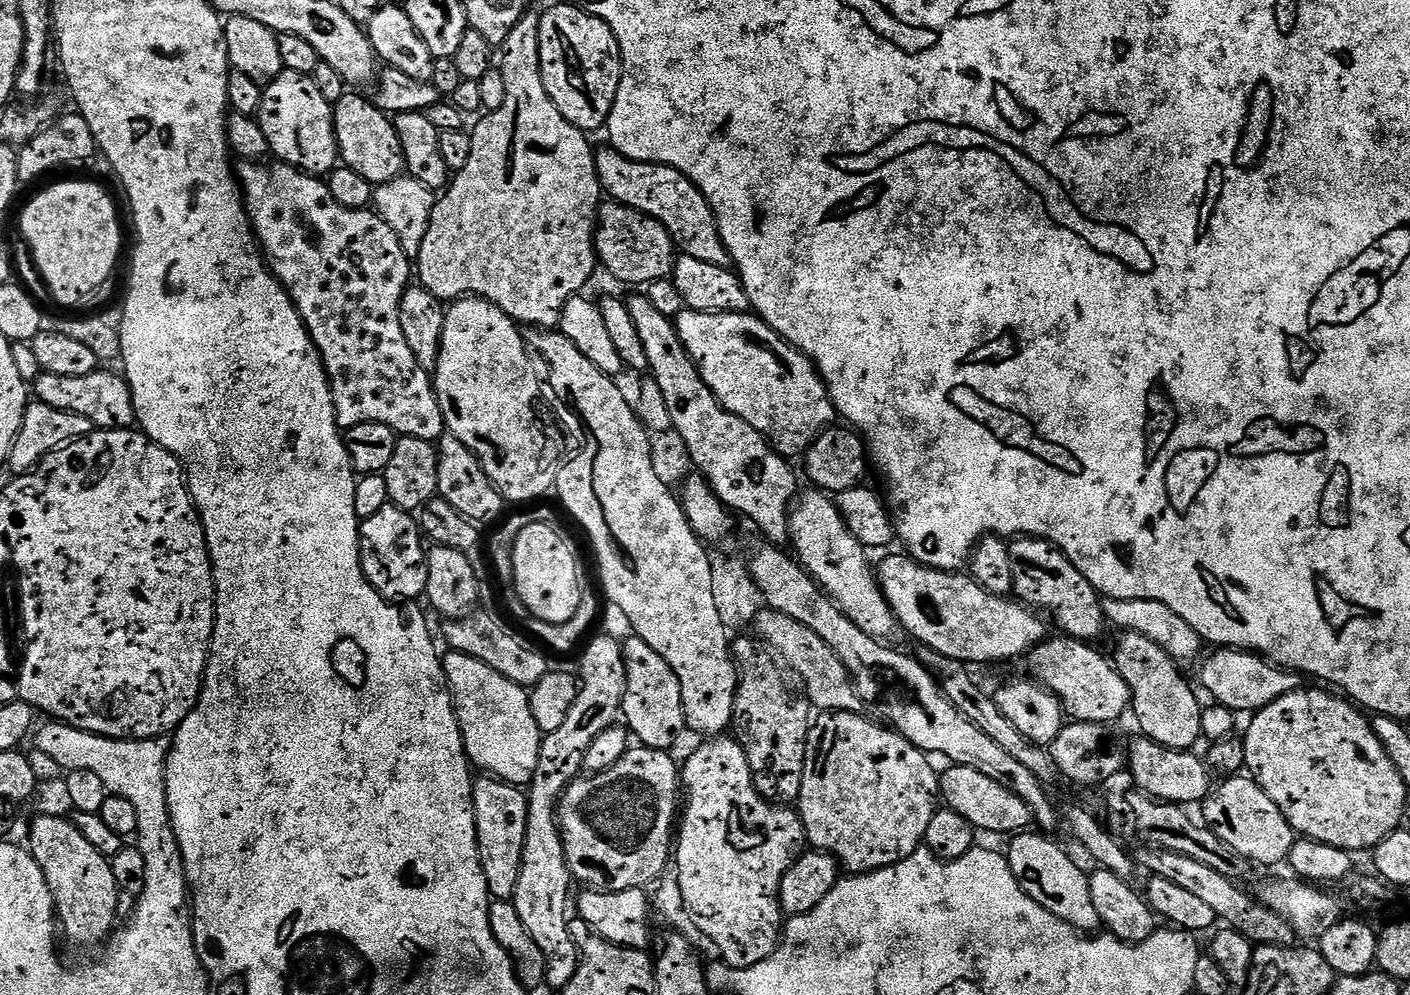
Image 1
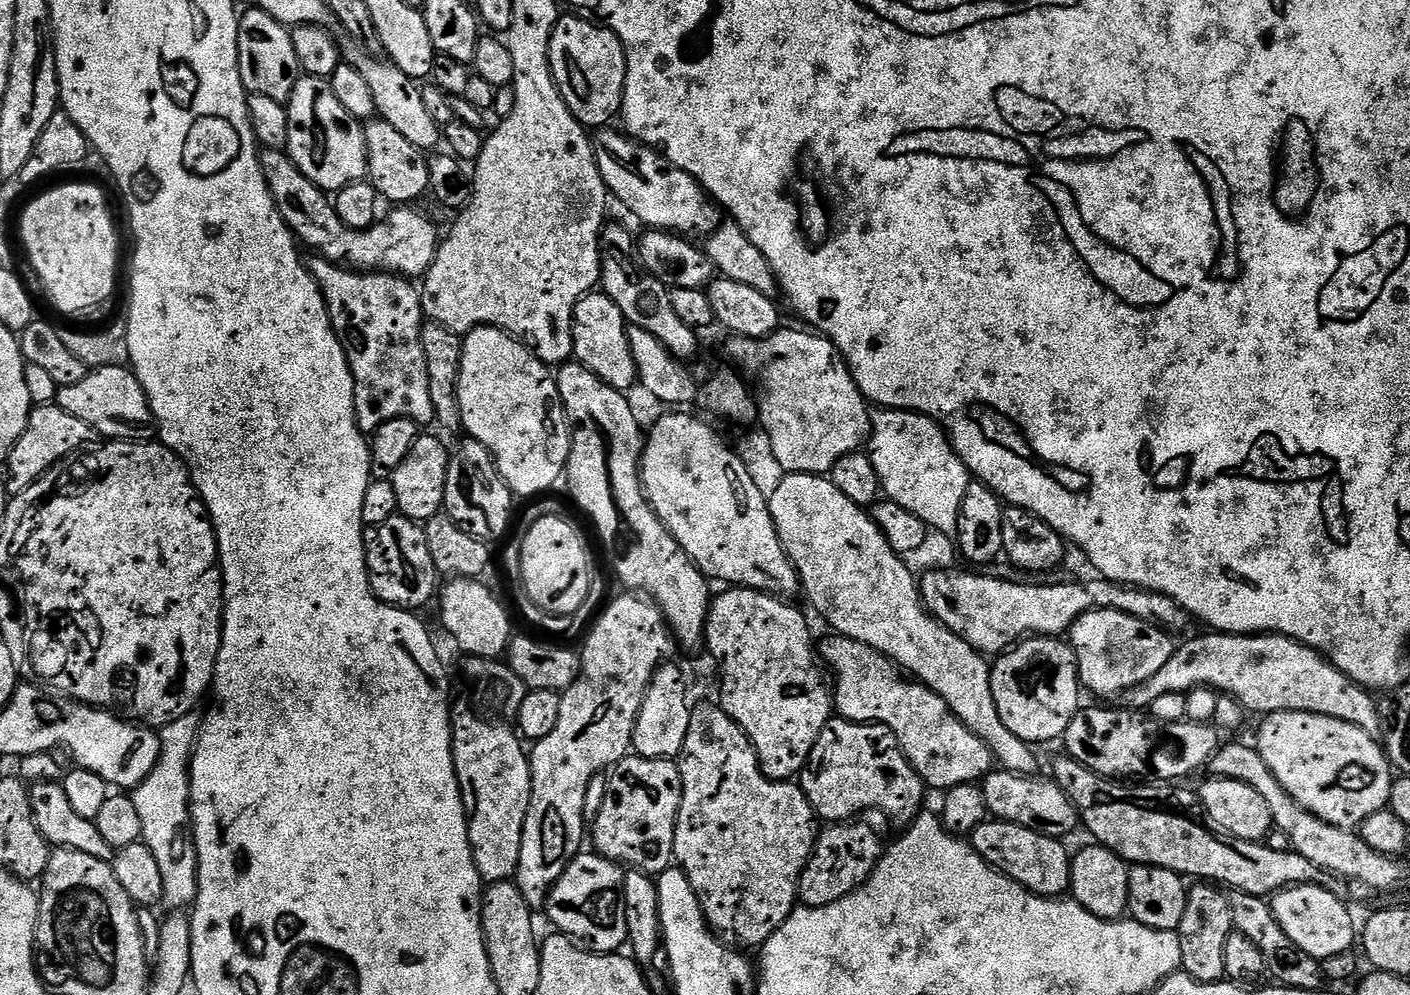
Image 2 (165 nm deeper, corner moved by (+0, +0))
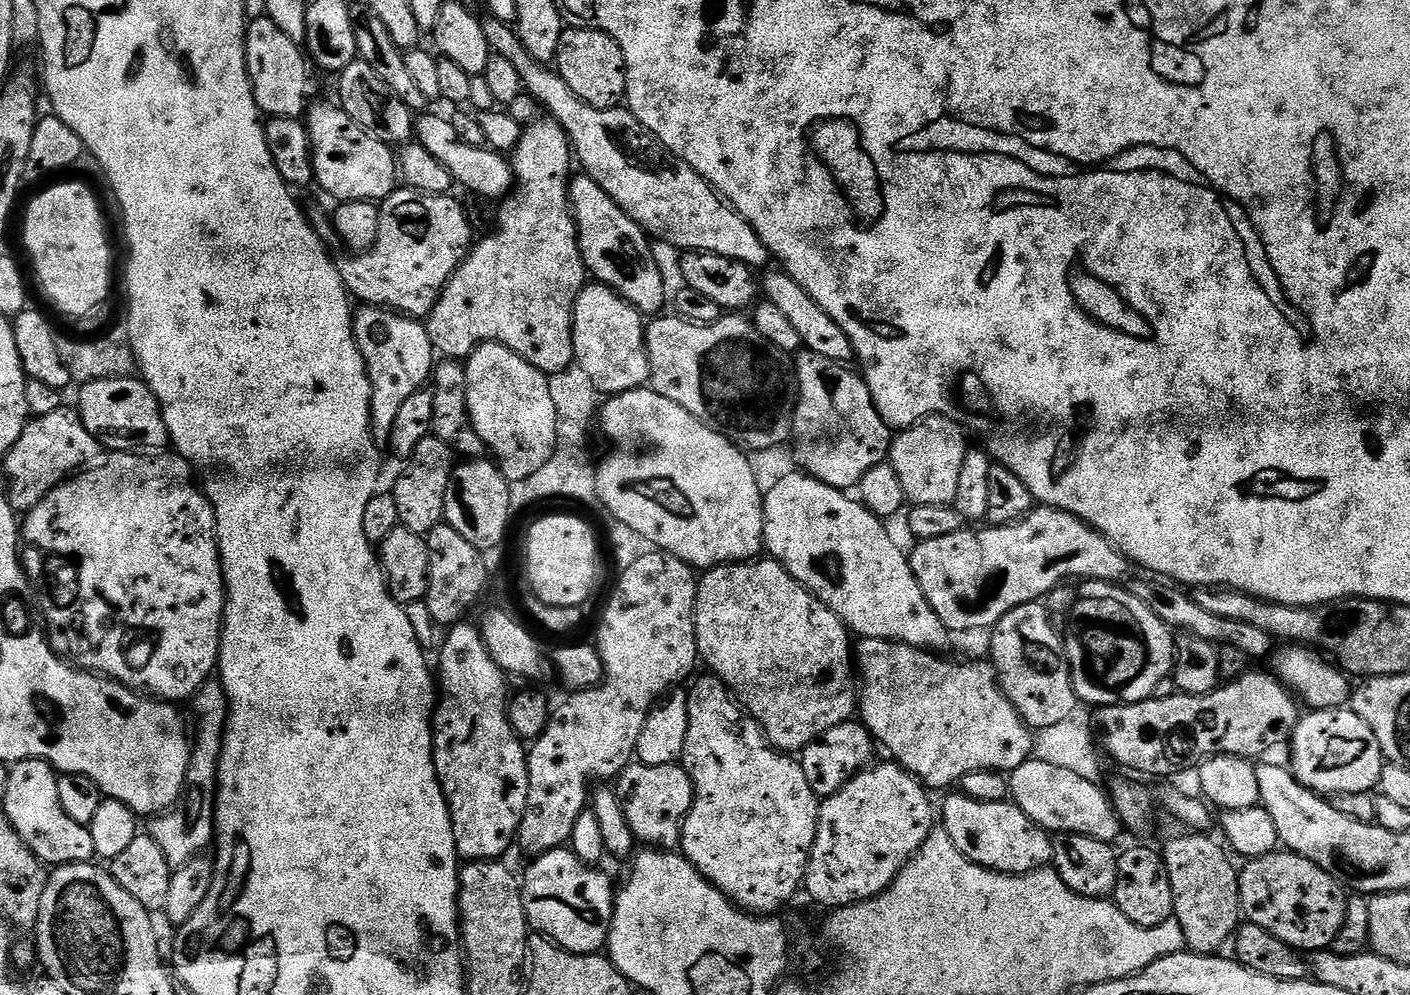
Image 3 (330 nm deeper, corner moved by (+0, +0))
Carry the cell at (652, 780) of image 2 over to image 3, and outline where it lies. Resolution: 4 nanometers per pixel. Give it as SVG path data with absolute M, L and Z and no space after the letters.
M633 762L620 773L614 787L620 796L626 822L634 830L637 841L644 846L672 850L680 843L680 830L692 808L692 778L679 763L646 766Z

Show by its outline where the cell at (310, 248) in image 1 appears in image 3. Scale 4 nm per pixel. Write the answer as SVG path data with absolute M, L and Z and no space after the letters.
M360 306L355 309L352 317L352 336L366 362L368 377L372 383L372 434L377 441L391 441L394 420L398 418L399 410L410 399L410 394L421 391L429 383L434 371L434 349L430 334L419 319L386 308Z

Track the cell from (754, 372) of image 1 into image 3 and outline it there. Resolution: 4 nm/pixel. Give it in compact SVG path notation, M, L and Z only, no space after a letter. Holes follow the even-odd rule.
M807 350L795 357L794 367L800 383L794 425L796 460L801 464L797 465L826 486L855 489L862 474L885 463L889 455L890 429L874 406L868 383L863 375L855 376L851 367ZM823 436L828 436L828 440L820 440Z

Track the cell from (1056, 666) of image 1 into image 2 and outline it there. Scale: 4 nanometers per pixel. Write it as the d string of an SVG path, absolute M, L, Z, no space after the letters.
M1230 632L1207 633L1209 636L1193 635L1185 639L1181 646L1173 647L1170 662L1162 666L1152 678L1123 693L1122 704L1133 710L1148 710L1163 695L1187 694L1195 688L1211 688L1217 693L1233 696L1249 713L1260 712L1309 712L1322 714L1326 718L1338 718L1338 722L1350 722L1350 726L1358 726L1362 734L1380 736L1380 705L1377 697L1361 684L1355 684L1350 677L1342 674L1325 656L1321 656L1305 644L1292 640L1288 636L1275 634L1233 634Z

